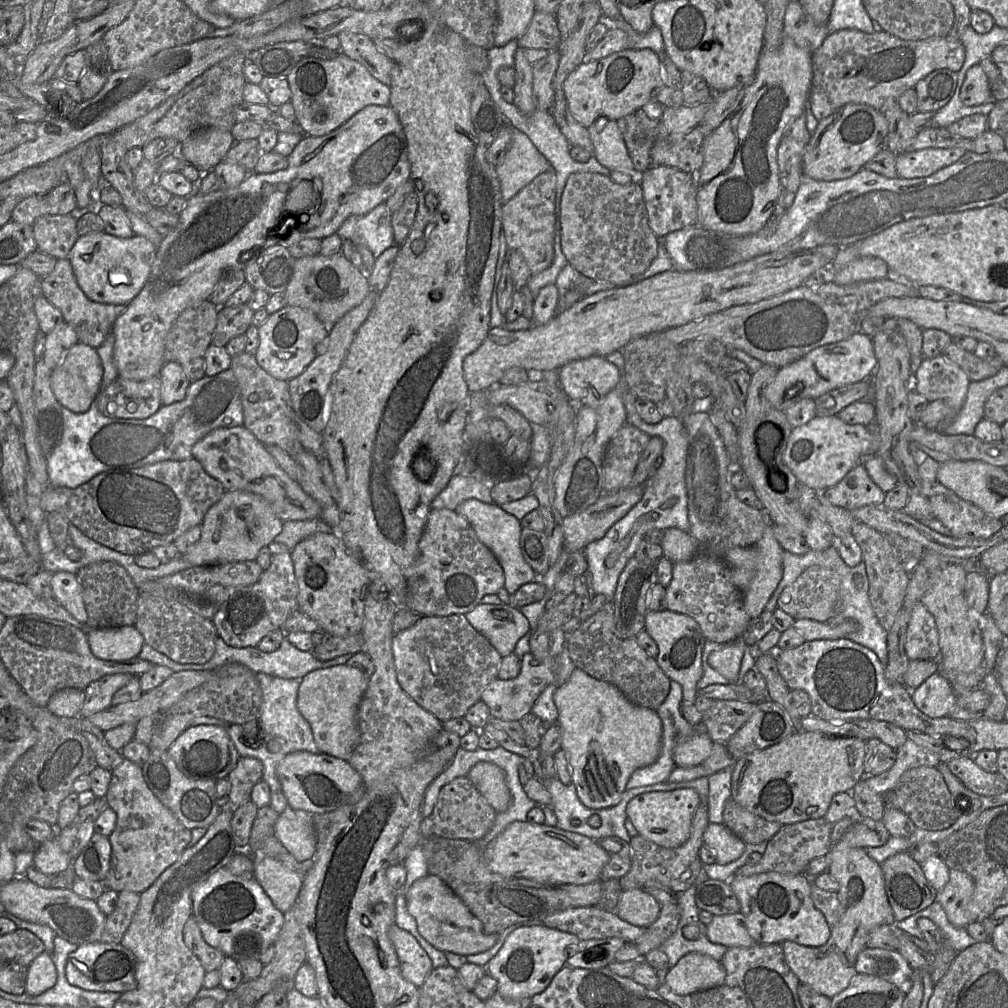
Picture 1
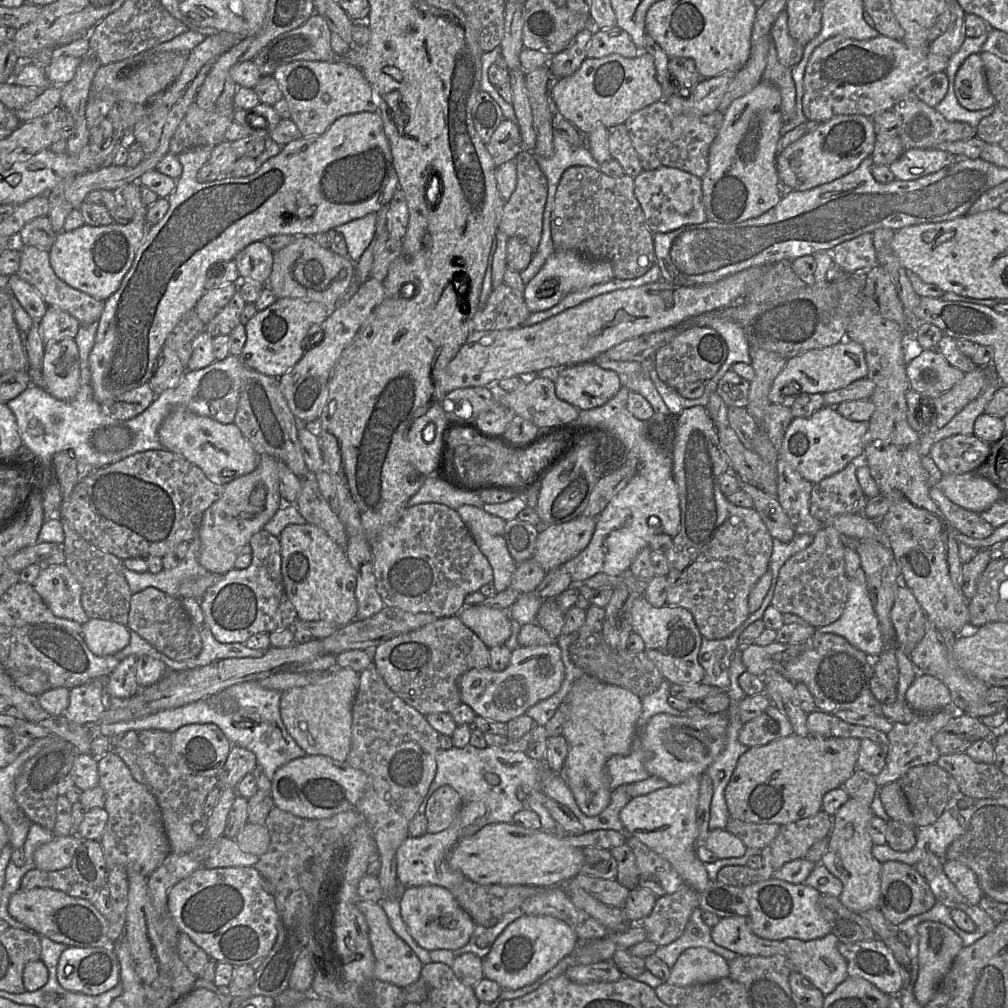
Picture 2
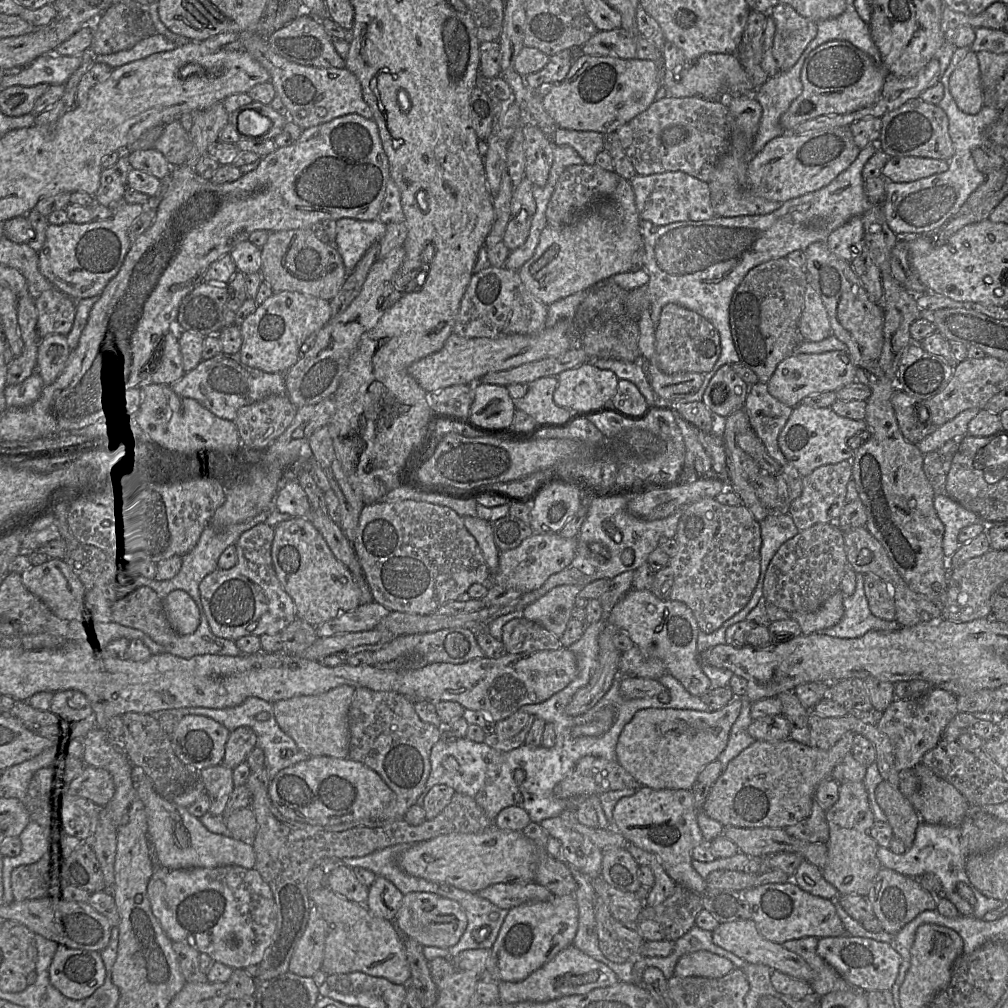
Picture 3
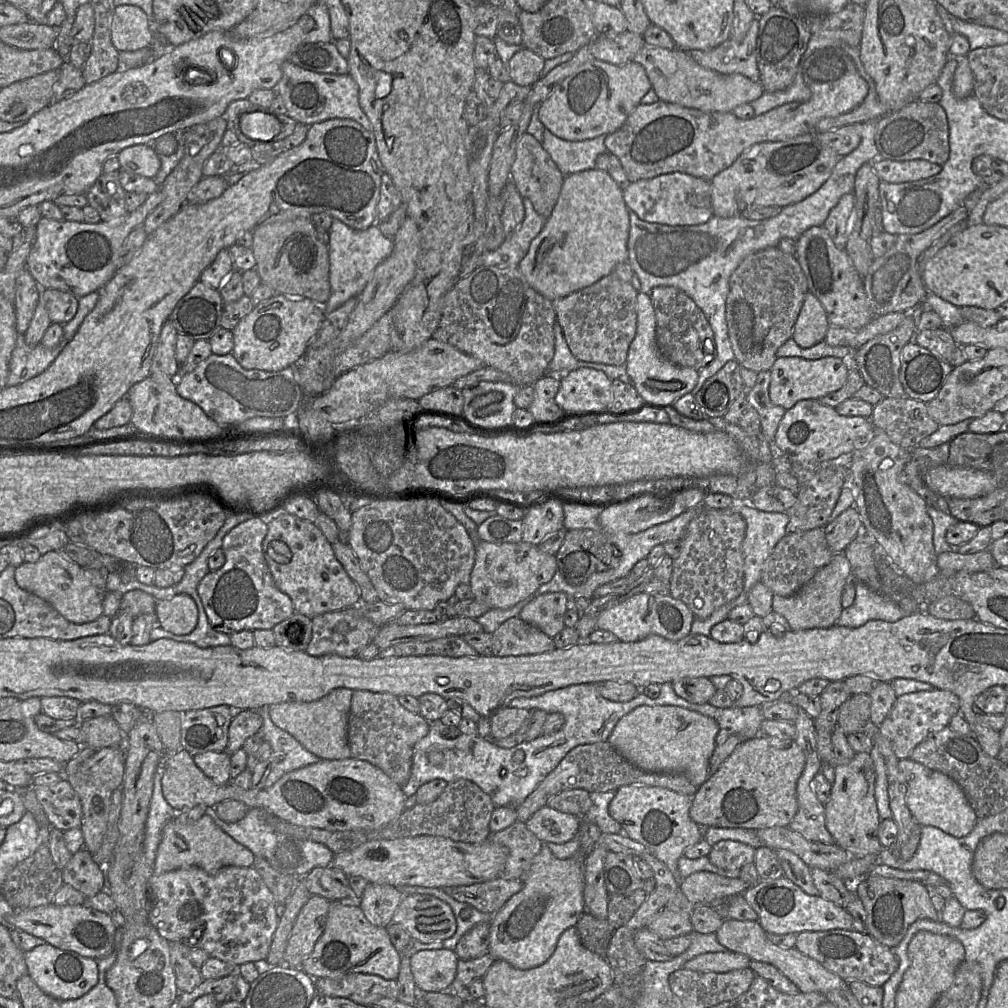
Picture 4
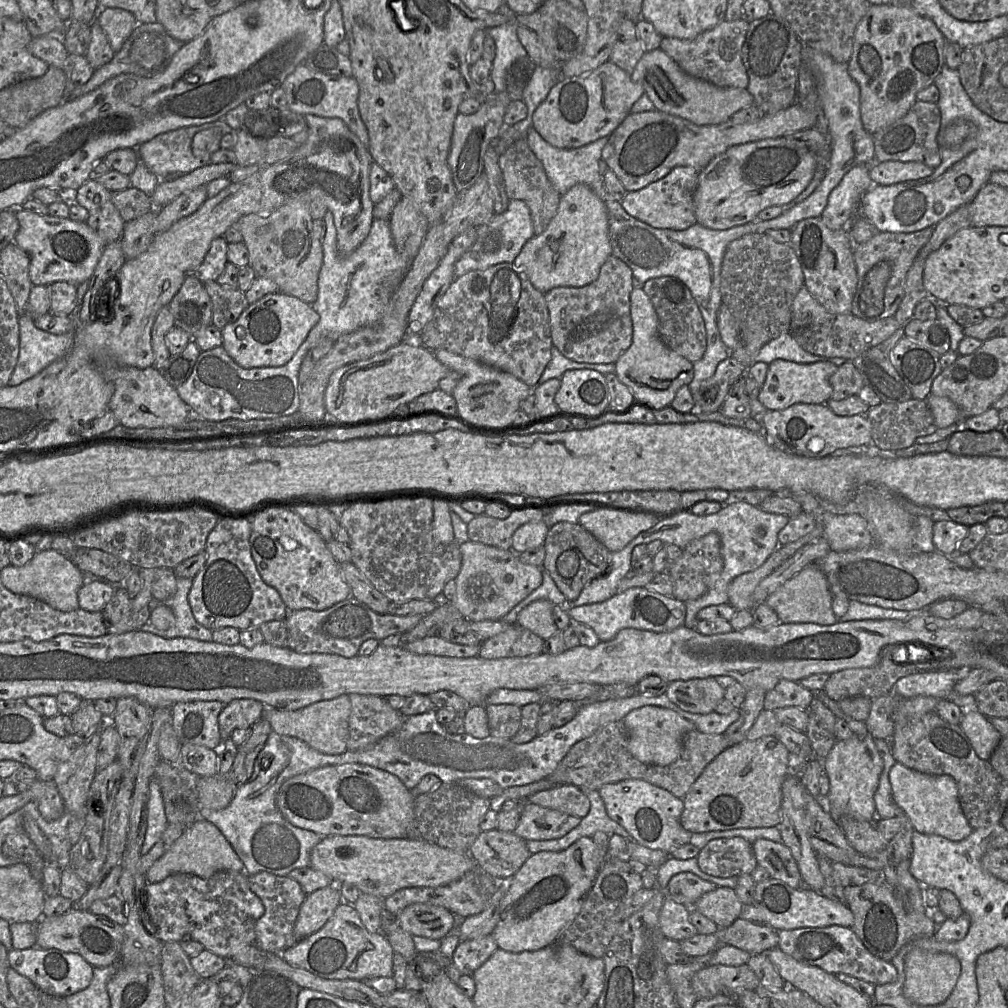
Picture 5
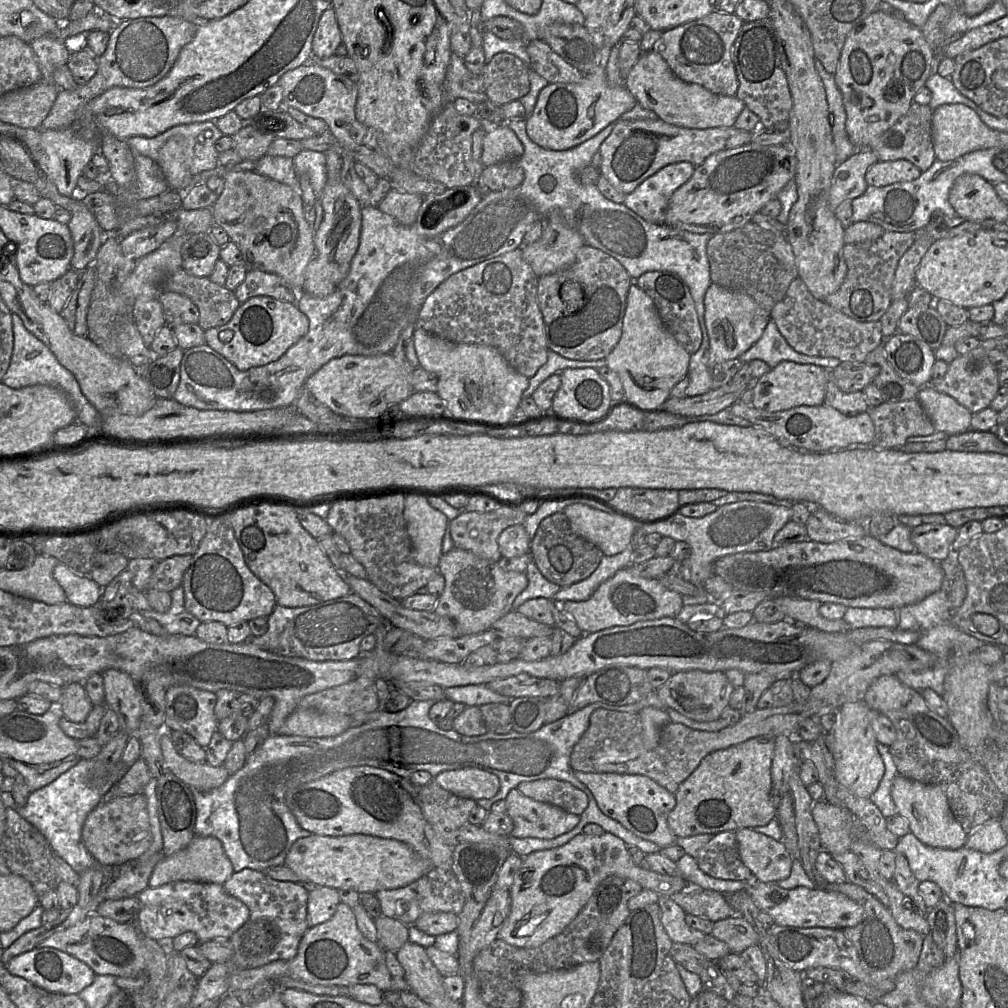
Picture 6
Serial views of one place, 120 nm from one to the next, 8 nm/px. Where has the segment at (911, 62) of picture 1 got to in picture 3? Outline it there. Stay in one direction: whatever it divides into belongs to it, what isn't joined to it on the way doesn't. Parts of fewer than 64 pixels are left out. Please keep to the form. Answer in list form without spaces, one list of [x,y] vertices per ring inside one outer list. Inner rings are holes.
[[[828,41],[815,48],[801,71],[803,91],[781,116],[780,125],[792,132],[802,122],[818,116],[836,116],[871,106],[878,101],[888,72],[852,43]]]

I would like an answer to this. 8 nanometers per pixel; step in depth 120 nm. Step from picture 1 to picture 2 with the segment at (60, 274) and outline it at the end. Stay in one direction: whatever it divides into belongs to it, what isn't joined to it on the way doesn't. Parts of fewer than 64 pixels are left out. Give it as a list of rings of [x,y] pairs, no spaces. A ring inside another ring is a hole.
[[[20,245],[18,248],[20,265],[16,275],[34,287],[48,306],[55,306],[69,313],[76,318],[80,325],[90,325],[99,320],[104,309],[104,301],[96,300],[63,282],[51,267],[48,251],[34,246]]]

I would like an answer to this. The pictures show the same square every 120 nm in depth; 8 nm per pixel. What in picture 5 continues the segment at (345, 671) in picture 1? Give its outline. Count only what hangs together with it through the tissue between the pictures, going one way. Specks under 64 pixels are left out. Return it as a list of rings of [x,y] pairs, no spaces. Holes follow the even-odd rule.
[[[348,695],[315,702],[298,710],[278,710],[263,706],[262,718],[267,720],[272,731],[304,741],[312,748],[329,755],[341,754],[347,750],[348,720],[351,703]]]

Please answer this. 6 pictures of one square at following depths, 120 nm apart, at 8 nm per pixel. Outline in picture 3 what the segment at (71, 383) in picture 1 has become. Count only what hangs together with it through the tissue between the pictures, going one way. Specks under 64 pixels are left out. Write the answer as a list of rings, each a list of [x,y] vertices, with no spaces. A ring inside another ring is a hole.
[[[51,334],[40,340],[37,354],[37,371],[45,386],[59,377],[65,368],[71,349],[64,335]]]

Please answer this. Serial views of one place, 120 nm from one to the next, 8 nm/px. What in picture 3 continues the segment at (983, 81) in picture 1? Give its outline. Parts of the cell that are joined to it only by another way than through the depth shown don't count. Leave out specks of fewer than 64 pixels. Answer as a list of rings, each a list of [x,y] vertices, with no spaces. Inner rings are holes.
[[[969,51],[950,76],[949,89],[958,108],[975,115],[984,106],[979,62],[976,52]]]

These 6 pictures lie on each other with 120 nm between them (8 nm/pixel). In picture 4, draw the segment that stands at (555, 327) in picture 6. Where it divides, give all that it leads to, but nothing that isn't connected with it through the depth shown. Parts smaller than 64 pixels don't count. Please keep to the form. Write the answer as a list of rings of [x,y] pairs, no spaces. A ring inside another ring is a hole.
[[[628,262],[618,263],[608,275],[591,286],[552,301],[556,322],[578,360],[612,366],[625,364],[637,328],[638,292],[631,282],[633,273]]]

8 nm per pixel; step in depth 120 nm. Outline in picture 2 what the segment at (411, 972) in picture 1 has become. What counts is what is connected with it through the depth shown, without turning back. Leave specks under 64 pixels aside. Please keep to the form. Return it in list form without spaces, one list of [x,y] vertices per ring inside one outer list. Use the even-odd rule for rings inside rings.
[[[361,900],[358,902],[358,908],[364,915],[369,928],[369,940],[375,957],[374,977],[400,988],[417,981],[421,977],[424,965],[409,945],[394,932],[382,905]]]

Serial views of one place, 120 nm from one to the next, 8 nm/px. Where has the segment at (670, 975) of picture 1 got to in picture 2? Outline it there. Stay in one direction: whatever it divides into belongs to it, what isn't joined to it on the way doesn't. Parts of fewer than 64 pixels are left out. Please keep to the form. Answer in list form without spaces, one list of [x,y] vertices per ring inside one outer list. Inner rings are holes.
[[[696,947],[681,953],[670,969],[666,982],[675,986],[687,987],[729,976],[729,962],[726,959],[707,948]]]

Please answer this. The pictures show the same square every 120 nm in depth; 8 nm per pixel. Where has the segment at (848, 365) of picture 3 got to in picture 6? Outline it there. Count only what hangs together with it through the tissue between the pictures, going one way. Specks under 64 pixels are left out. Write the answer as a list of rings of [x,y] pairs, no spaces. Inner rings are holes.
[[[782,361],[758,379],[756,386],[753,388],[752,404],[755,408],[767,412],[779,412],[803,405],[821,405],[824,403],[831,371],[813,364]]]

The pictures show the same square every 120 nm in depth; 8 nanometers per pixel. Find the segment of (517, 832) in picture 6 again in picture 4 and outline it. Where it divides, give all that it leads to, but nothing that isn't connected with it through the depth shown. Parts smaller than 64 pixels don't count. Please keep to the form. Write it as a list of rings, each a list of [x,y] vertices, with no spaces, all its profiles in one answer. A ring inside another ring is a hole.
[[[545,806],[535,812],[525,824],[543,843],[564,844],[576,836],[580,819],[573,814]]]

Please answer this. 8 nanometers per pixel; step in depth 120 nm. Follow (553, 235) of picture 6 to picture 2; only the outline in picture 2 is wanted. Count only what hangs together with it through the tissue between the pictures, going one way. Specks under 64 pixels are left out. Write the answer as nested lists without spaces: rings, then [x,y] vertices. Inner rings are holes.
[[[555,249],[539,272],[525,284],[524,300],[531,313],[544,311],[559,303],[570,292],[614,278],[613,268],[606,260],[589,259],[572,250]]]

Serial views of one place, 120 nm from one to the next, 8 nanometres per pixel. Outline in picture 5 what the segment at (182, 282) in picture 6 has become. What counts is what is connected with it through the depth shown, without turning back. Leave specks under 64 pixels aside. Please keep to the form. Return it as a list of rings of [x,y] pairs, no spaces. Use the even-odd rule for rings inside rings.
[[[216,281],[203,283],[212,303],[212,325],[222,329],[235,322],[249,305],[245,294],[239,289],[226,289]]]

